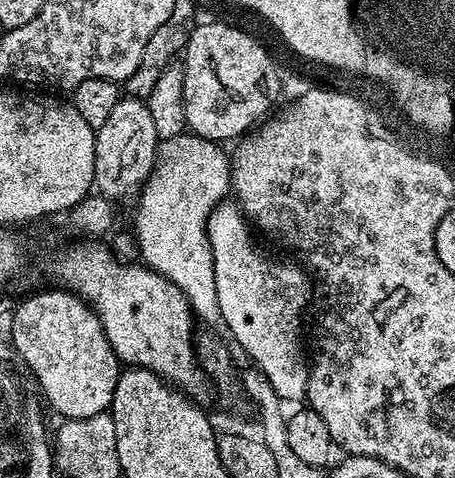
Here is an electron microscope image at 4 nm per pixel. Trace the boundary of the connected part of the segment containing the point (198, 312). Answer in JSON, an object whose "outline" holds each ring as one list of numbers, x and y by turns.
{"outline":[[185,131,176,137,165,137,159,142,157,160,150,177,147,178,139,197,139,210,135,213,135,237,139,240,142,264,168,277,190,302,194,316,221,335,229,334,229,323,217,307,217,279,213,275,213,255,207,238,207,220,215,206,228,196,231,188,231,163,229,153,222,144,196,137]]}

